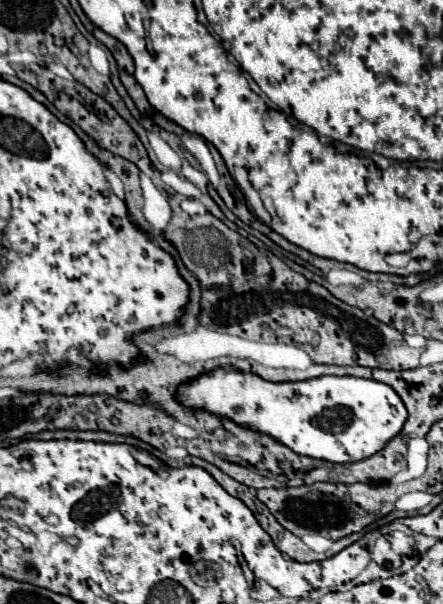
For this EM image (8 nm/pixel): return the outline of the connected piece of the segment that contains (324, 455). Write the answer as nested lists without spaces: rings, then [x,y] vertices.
[[[218,368],[210,374],[204,374],[192,380],[190,384],[180,386],[178,398],[190,408],[202,408],[218,416],[230,418],[236,424],[264,432],[276,438],[278,442],[282,442],[284,446],[288,446],[290,450],[294,450],[296,454],[320,458],[328,462],[338,462],[338,464],[358,462],[358,460],[364,460],[380,452],[394,436],[400,434],[408,418],[406,406],[394,388],[378,380],[366,380],[366,378],[356,378],[356,376],[320,376],[320,378],[312,378],[306,382],[274,384],[274,382],[262,380],[256,374]]]

